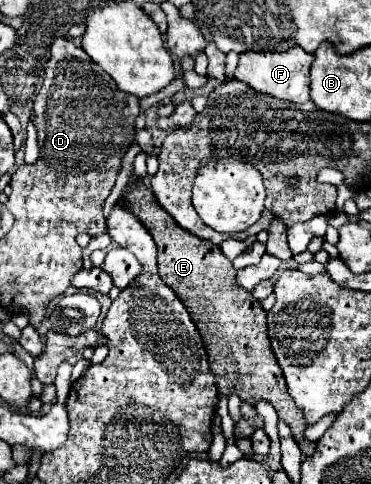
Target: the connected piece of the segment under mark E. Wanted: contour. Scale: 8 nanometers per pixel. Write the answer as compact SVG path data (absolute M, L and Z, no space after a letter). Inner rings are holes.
M147 179L131 181L129 189L125 191L125 203L131 211L135 211L137 219L145 225L157 245L157 265L163 283L169 285L183 301L195 327L201 333L219 395L237 395L243 403L249 405L259 401L271 403L277 409L279 419L289 425L303 455L311 457L317 443L311 443L305 437L307 423L303 411L289 395L285 375L273 355L271 339L267 335L267 313L249 291L243 291L237 285L237 271L231 261L221 253L219 245L197 239L179 227L175 219L171 219L171 215L167 215L167 211L163 211L163 207L157 203Z

